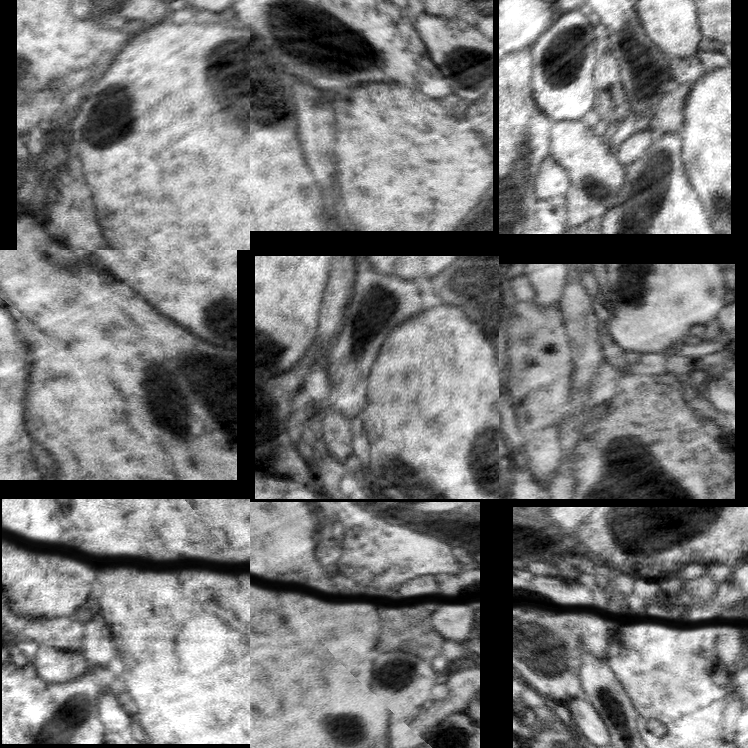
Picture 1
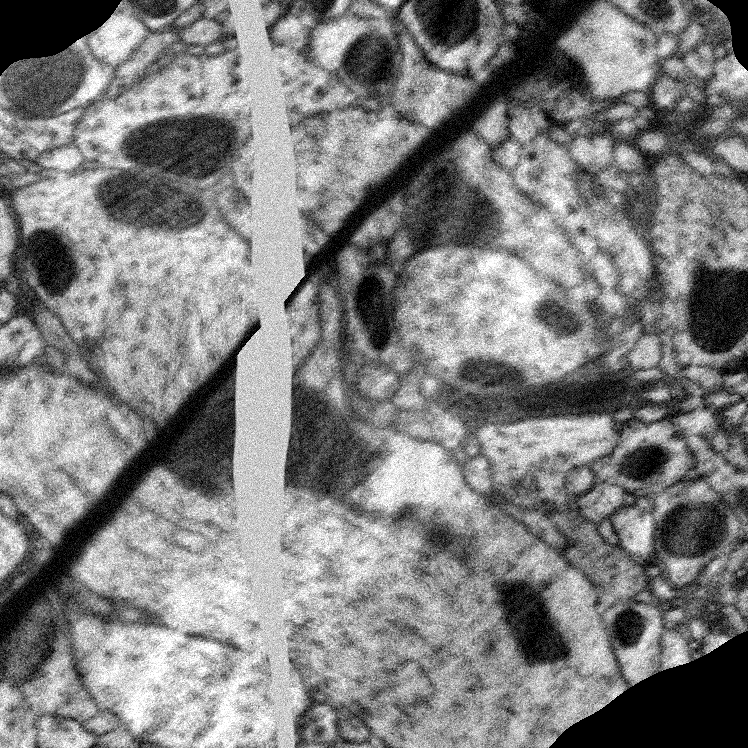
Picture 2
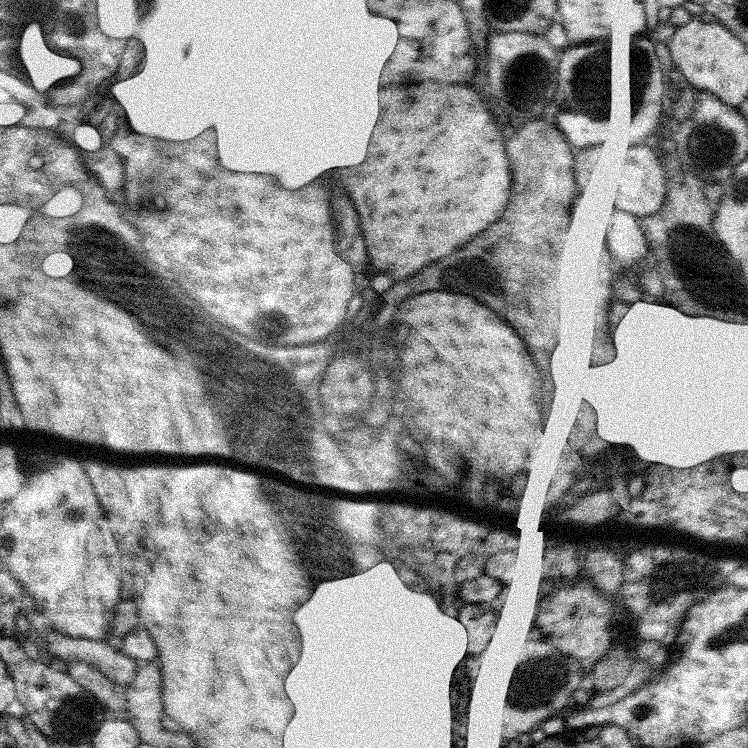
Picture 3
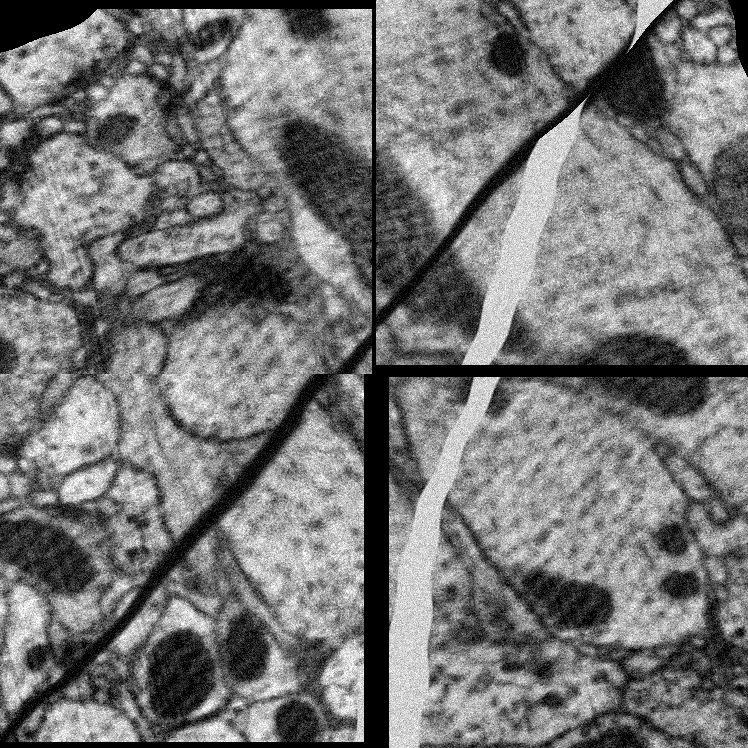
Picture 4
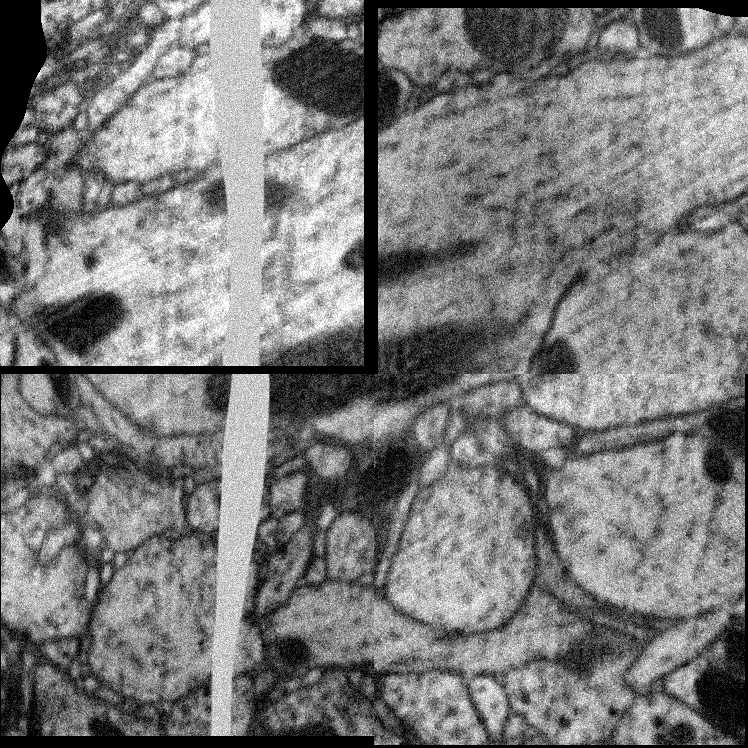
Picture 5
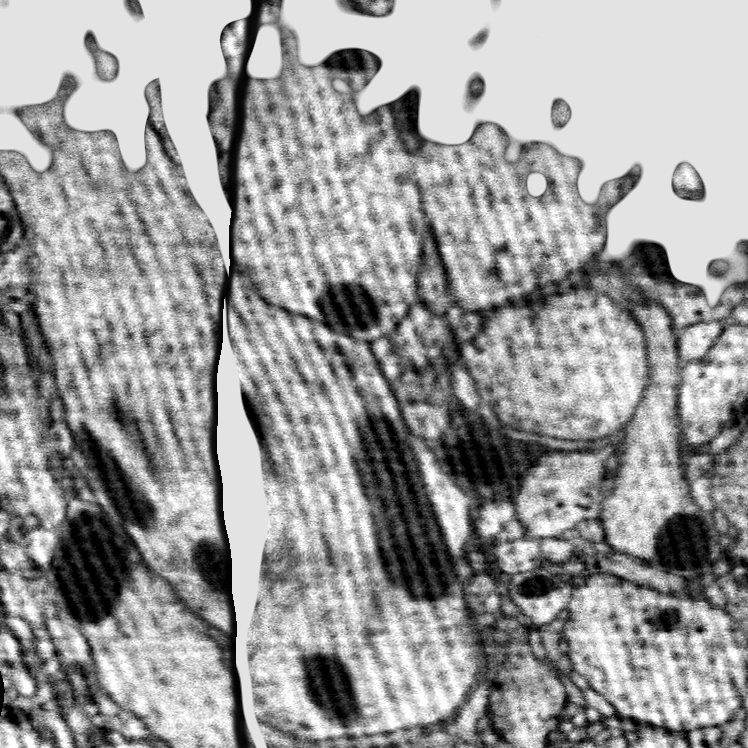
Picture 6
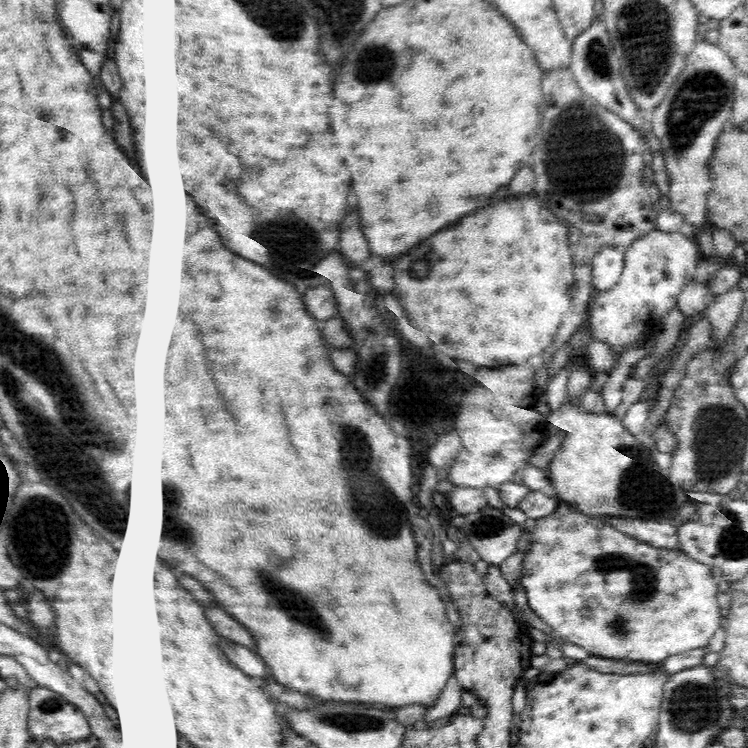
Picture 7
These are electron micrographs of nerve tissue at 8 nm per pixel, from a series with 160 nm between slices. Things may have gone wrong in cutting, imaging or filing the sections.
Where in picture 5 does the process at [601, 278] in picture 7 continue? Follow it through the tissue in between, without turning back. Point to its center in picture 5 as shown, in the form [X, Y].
[487, 695]

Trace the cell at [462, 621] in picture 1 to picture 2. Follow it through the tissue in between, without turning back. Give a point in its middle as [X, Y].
[635, 527]

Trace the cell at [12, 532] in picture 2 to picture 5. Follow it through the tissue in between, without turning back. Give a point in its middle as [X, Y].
[623, 36]

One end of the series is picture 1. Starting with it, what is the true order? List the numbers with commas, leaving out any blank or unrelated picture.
1, 2, 3, 4, 5, 6, 7

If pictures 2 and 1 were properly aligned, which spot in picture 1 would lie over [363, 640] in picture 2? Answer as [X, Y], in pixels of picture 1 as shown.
[183, 585]

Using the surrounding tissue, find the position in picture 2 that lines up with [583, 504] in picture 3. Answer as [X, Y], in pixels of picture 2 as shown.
[600, 333]

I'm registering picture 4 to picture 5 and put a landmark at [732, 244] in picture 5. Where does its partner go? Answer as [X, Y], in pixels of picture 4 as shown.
[659, 503]

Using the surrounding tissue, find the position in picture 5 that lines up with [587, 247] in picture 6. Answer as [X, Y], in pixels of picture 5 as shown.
[595, 586]

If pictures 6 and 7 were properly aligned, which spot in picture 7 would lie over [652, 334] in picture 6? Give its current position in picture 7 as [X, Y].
[571, 258]

